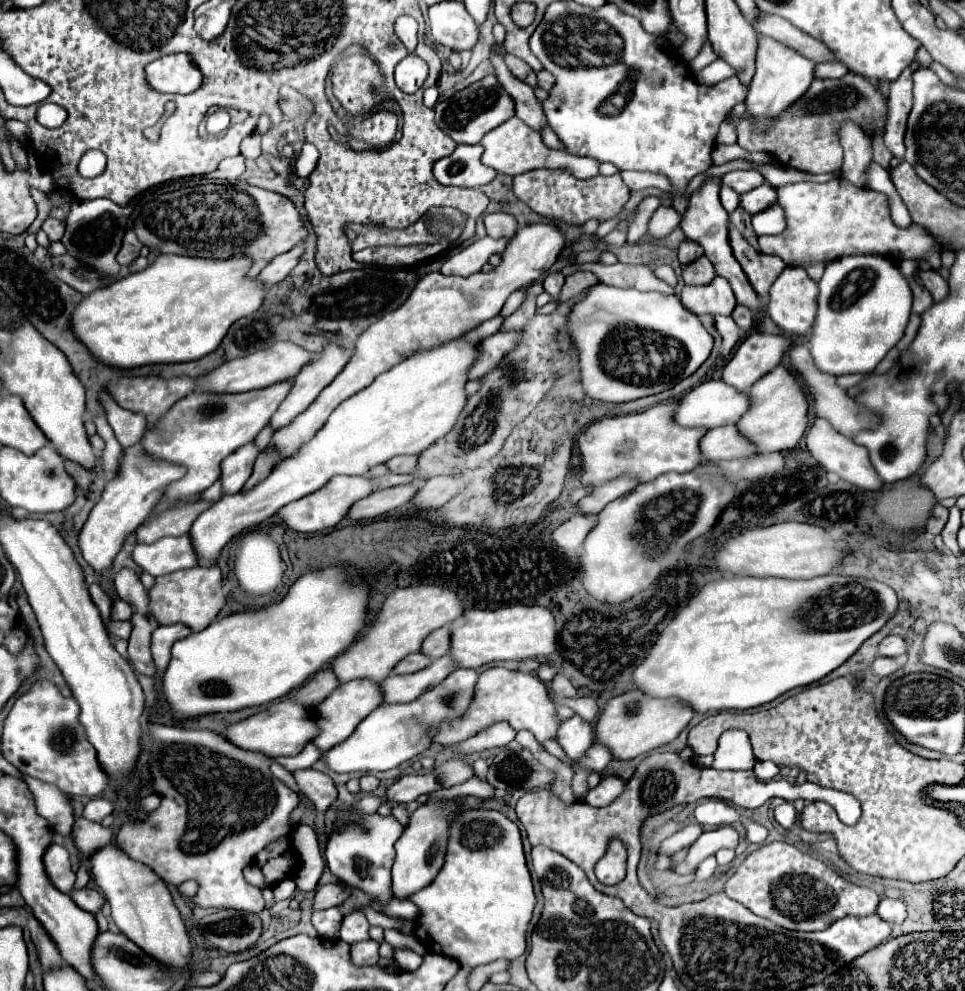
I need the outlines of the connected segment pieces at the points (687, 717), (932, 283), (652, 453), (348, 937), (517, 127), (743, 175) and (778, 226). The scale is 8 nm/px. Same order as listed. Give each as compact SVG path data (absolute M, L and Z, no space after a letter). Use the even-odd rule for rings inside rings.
M630 690L612 698L596 722L596 740L610 748L614 758L632 760L654 748L672 742L694 718L694 708L672 698L652 698L640 690Z
M934 270L920 272L920 278L922 278L924 286L932 292L934 302L940 302L940 300L944 300L948 296L948 282L938 272L934 272Z
M678 402L656 404L638 414L602 418L580 434L578 446L582 452L582 484L596 486L614 480L622 474L650 482L666 472L690 472L702 462L700 440L706 428L686 428L674 422Z
M352 912L348 916L344 916L344 922L342 922L342 928L340 928L340 938L348 944L356 944L356 942L362 942L368 938L368 920L362 912Z
M516 116L510 118L510 120L506 120L498 128L494 128L492 132L488 132L482 138L480 144L484 146L482 164L494 168L498 174L518 176L518 174L524 174L524 172L536 170L536 168L558 168L558 170L564 168L564 170L568 170L576 178L592 178L592 176L598 176L598 168L600 168L600 160L596 160L596 158L590 158L590 156L572 156L568 152L560 152L560 150L548 148L542 142L540 132L532 130L530 126L526 126Z
M748 170L748 172L730 172L722 178L722 184L732 188L734 192L738 194L744 194L746 190L754 190L758 188L760 184L764 184L764 176L758 172L758 170Z
M778 202L768 206L766 210L752 216L752 226L758 236L762 234L780 234L786 228L786 214Z

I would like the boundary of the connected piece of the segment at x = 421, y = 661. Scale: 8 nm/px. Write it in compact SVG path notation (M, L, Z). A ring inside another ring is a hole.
M418 652L418 654L410 654L408 658L404 658L404 660L394 668L394 672L396 672L396 674L418 672L418 670L426 668L430 662L432 662L432 660L430 660L426 654L422 654L422 652Z

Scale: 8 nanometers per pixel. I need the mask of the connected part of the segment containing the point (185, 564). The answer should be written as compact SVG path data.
M188 536L162 538L148 546L138 544L132 552L132 560L138 564L140 572L148 572L154 578L166 576L174 570L198 566Z

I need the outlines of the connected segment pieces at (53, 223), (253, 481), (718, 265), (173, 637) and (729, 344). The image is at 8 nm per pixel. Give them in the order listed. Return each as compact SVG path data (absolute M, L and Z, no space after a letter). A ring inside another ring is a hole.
M46 218L42 222L42 230L48 234L48 238L54 242L54 240L60 240L62 234L64 234L64 222L62 220L56 220L56 218Z
M260 452L258 460L256 460L256 464L254 464L254 472L252 472L252 476L248 478L248 482L244 484L242 492L246 492L246 490L250 490L252 486L260 484L260 482L270 474L272 466L274 466L274 452Z
M712 178L712 182L704 182L702 188L690 196L688 208L686 208L686 212L684 212L686 216L682 218L680 228L684 230L684 234L686 234L688 240L692 240L692 242L696 242L696 244L700 244L700 246L704 248L704 256L714 264L718 276L724 276L724 278L730 282L730 286L732 286L732 290L734 290L734 294L736 294L736 298L738 298L738 304L744 304L744 306L752 308L752 312L756 312L756 314L762 316L758 330L766 330L766 332L770 332L770 334L782 334L782 330L780 330L778 326L774 326L772 320L766 316L764 306L762 306L758 294L752 290L752 286L750 286L750 282L748 282L744 270L740 268L738 260L736 260L734 254L732 254L730 240L728 240L730 220L728 220L728 212L726 212L726 210L722 208L722 204L720 204L718 190L720 190L720 178Z
M172 624L172 626L160 626L152 634L152 656L158 670L166 670L170 662L170 648L176 640L182 640L190 636L192 630L184 624Z
M716 316L716 328L722 336L722 356L728 356L734 344L740 340L740 328L732 318L726 316Z

